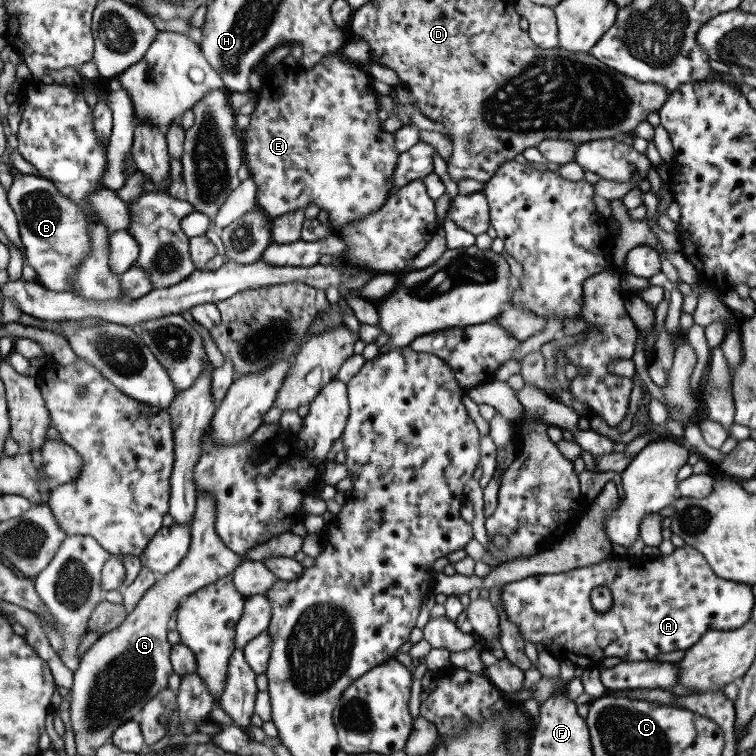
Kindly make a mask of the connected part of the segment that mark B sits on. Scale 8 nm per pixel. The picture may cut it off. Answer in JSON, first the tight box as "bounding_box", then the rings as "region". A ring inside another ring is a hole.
{"bounding_box":[6,173,89,291],"region":[[[23,173],[12,176],[6,199],[16,216],[25,261],[35,271],[35,281],[50,291],[73,289],[75,267],[89,253],[87,220],[81,208],[61,196],[50,180]]]}

